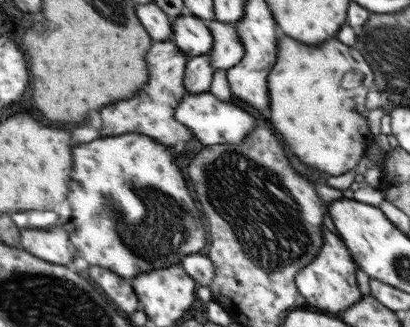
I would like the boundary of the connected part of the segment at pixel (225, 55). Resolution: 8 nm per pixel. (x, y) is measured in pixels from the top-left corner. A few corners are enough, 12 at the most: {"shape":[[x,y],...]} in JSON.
{"shape":[[215,19],[203,24],[213,37],[208,58],[227,70],[243,56],[233,25]]}

